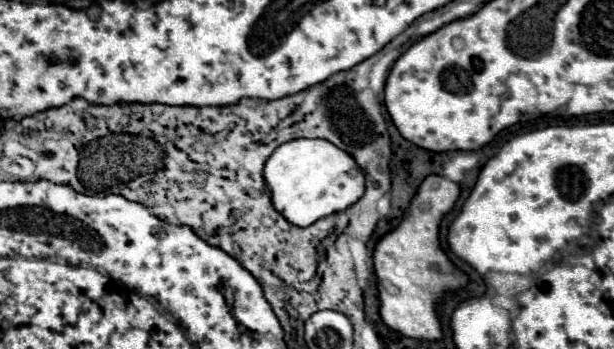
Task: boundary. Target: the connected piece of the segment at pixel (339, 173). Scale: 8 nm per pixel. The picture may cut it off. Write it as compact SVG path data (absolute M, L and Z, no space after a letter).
M293 139L283 143L265 161L263 179L273 207L297 227L307 227L331 213L345 211L365 191L365 177L353 157L325 139Z

